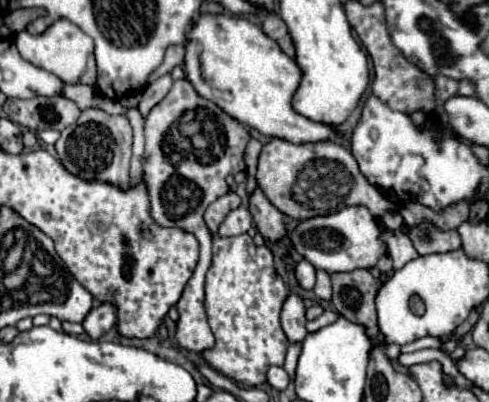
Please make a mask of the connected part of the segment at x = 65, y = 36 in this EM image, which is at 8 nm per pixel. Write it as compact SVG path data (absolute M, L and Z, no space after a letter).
M58 18L42 34L30 34L26 30L16 34L16 46L22 58L28 58L28 62L32 62L34 66L40 66L56 74L66 84L76 84L76 82L84 82L90 86L96 84L96 62L94 62L92 40L88 38L88 34L84 34L76 24L72 24L66 18Z

